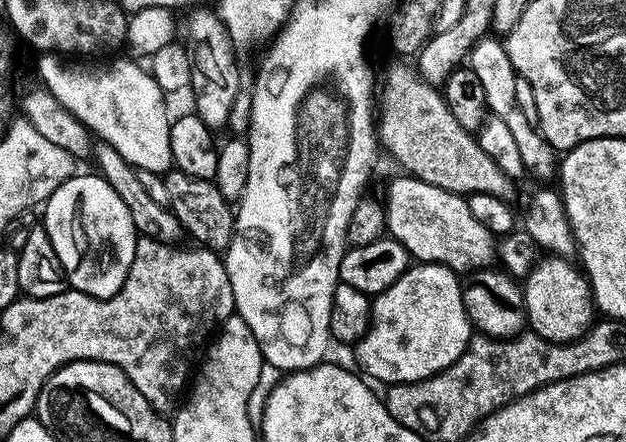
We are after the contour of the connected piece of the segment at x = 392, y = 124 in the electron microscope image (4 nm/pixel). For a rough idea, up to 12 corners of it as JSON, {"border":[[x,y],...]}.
{"border":[[412,65],[379,90],[379,142],[406,175],[512,203],[518,183]]}

